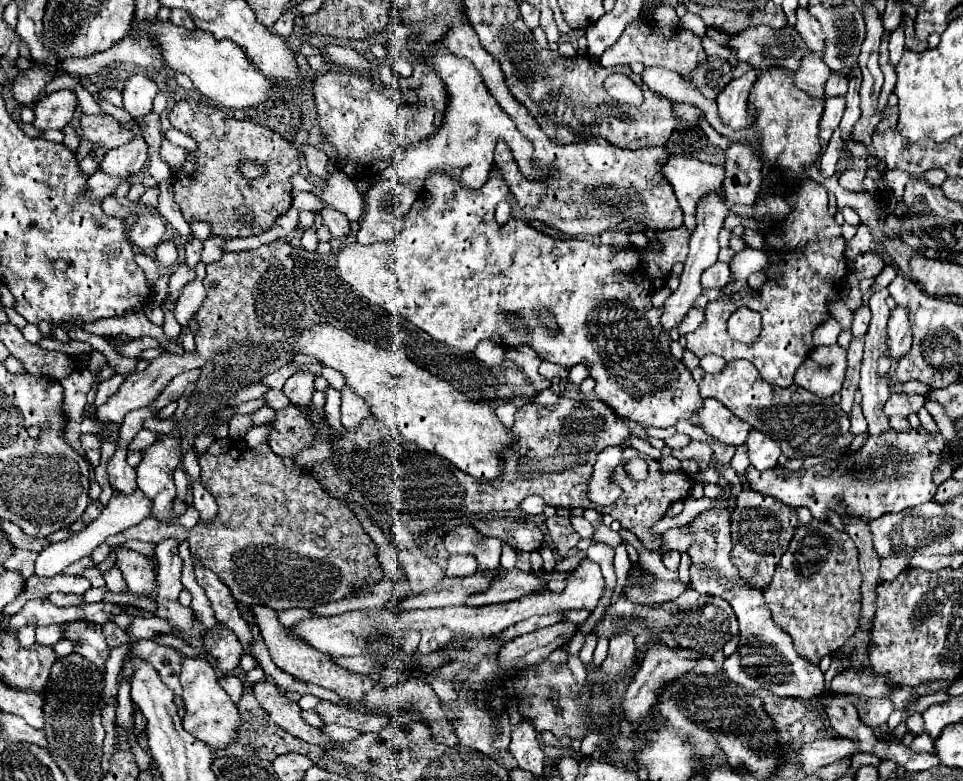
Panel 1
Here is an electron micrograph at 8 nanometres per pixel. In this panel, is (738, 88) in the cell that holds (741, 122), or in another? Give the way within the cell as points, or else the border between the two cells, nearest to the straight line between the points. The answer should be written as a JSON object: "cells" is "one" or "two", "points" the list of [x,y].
{"cells":"one","points":[[733,106]]}

